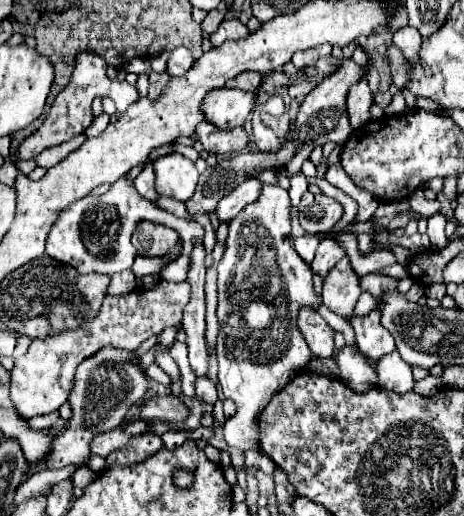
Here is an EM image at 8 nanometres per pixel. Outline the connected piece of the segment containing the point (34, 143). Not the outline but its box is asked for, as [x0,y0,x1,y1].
[17,54,139,160]

